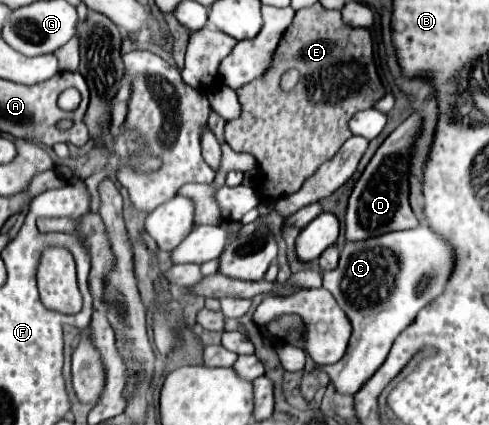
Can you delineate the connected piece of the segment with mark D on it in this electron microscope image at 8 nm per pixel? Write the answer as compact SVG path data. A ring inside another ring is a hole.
M413 113L409 119L405 119L377 149L361 177L355 181L355 187L349 195L347 211L345 211L345 237L347 241L361 241L369 237L377 237L391 231L401 229L413 229L419 225L415 219L411 207L409 207L409 183L407 183L407 171L409 171L409 153L413 139L419 129L419 115Z

